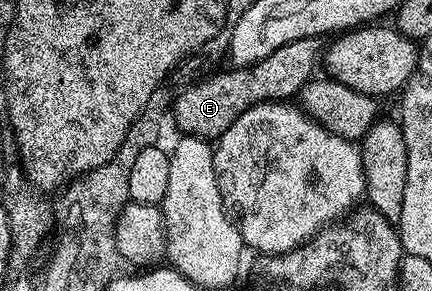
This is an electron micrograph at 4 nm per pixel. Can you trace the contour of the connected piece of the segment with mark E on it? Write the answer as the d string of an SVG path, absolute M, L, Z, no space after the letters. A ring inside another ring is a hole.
M322 38L295 39L295 43L287 43L283 47L279 47L279 51L271 51L271 55L267 55L267 59L261 59L257 64L231 67L229 71L223 71L187 88L178 99L176 96L171 113L174 113L175 123L181 129L179 131L182 134L216 139L243 111L249 110L253 105L263 101L285 101L296 98L300 94L301 88L313 80L322 61Z

